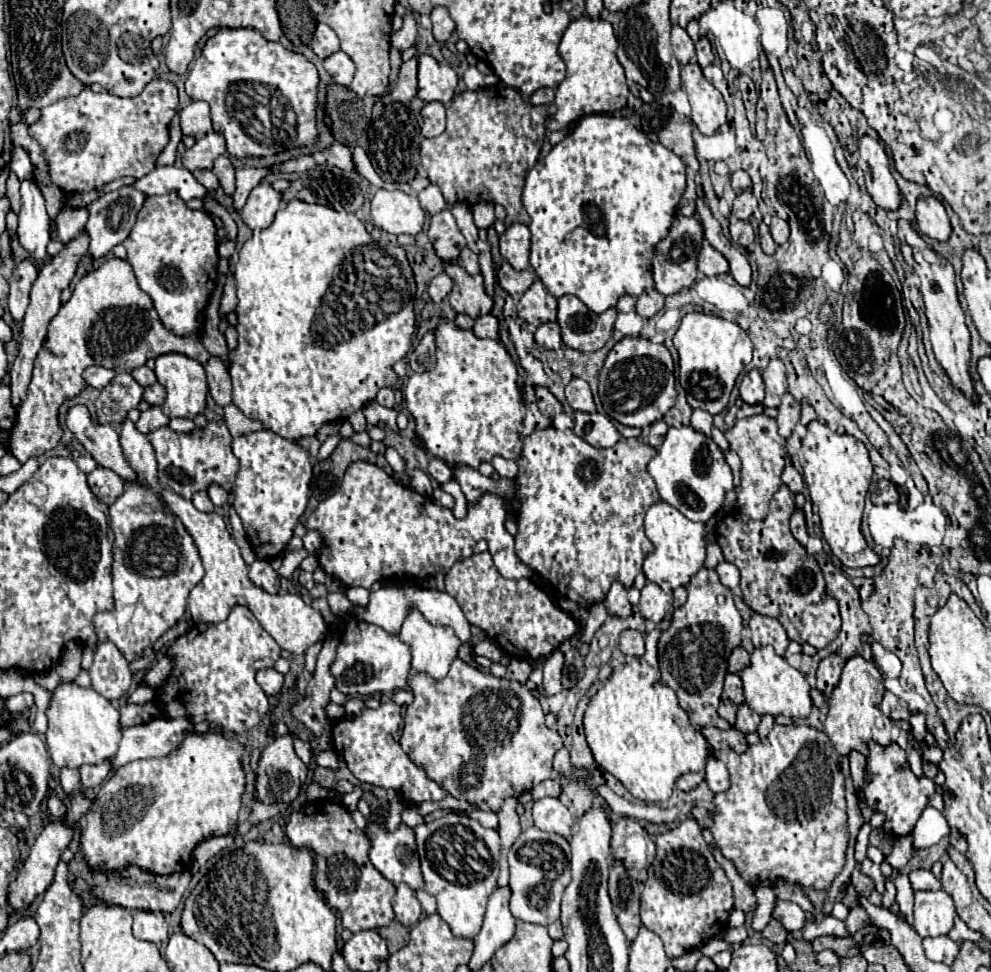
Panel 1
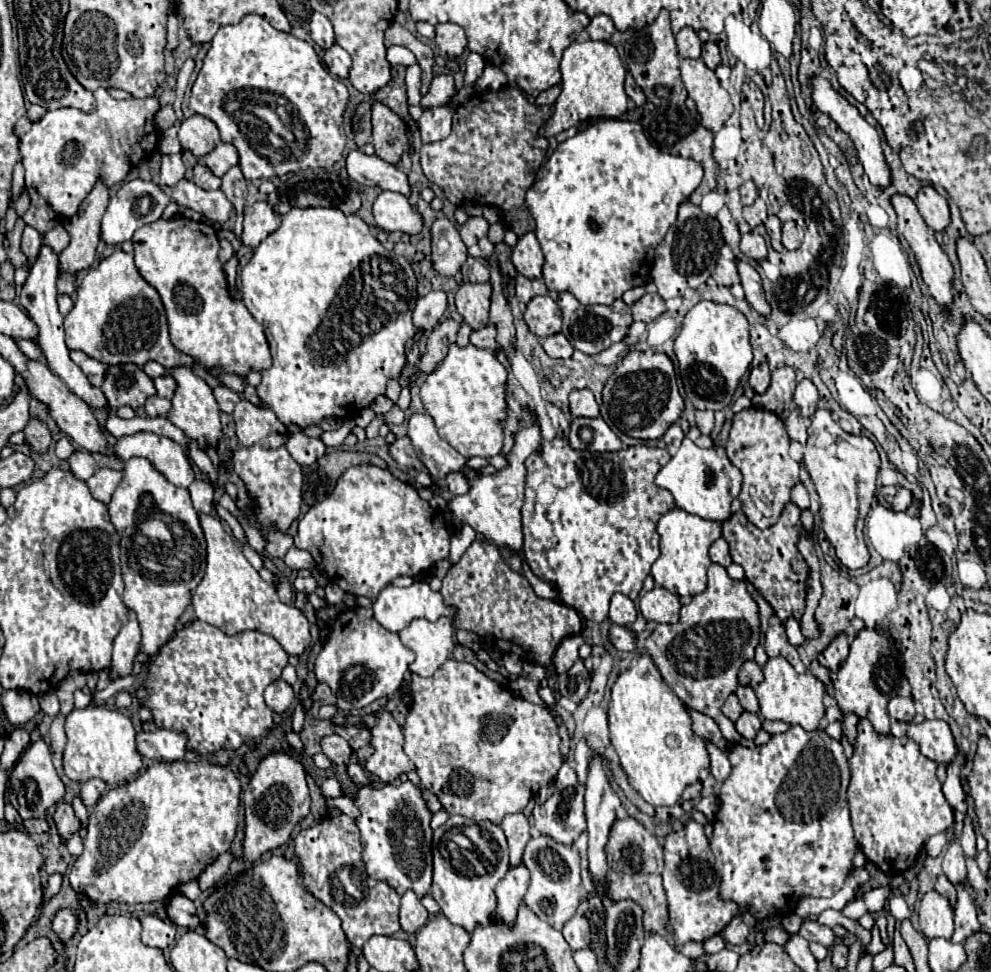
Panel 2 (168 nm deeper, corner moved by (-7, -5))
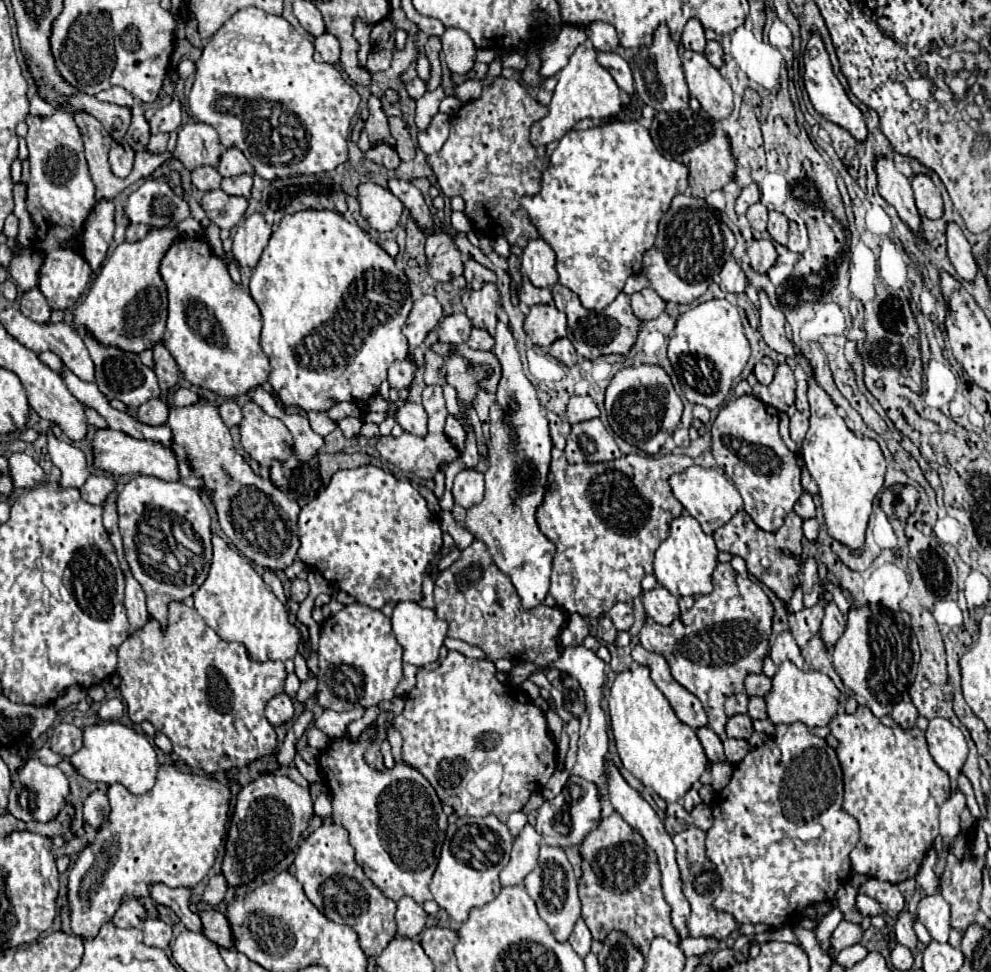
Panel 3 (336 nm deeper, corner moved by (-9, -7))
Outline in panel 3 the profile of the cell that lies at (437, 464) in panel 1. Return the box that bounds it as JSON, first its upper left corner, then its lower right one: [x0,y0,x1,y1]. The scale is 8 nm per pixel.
[453,471,483,509]

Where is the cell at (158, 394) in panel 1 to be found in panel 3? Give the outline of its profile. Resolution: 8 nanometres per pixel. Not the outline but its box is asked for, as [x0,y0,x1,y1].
[137,399,169,425]

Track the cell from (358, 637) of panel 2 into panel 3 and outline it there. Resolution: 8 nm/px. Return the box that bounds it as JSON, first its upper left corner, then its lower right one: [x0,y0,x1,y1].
[317,605,401,711]

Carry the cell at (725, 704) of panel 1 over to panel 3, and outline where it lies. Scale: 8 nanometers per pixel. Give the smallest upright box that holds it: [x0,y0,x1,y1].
[725,693,749,717]

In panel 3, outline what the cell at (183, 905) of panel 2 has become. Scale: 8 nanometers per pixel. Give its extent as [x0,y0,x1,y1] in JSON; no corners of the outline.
[201,911,235,949]

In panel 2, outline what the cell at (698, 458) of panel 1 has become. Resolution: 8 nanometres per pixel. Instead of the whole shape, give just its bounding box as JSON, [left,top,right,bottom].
[655,437,743,521]

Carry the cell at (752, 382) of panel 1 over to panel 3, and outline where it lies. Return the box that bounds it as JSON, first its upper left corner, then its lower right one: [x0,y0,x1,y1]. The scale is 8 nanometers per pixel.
[755,357,775,385]

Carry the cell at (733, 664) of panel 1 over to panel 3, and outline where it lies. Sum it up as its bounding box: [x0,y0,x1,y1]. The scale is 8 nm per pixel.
[745,675,771,697]

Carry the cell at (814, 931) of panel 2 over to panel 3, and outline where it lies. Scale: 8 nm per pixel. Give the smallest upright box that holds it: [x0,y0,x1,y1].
[831,921,863,951]

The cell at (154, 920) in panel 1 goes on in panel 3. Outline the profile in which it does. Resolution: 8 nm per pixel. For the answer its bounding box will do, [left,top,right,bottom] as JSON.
[143,919,171,949]

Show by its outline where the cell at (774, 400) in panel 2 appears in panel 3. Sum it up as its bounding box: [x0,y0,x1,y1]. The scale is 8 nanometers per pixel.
[753,363,795,411]

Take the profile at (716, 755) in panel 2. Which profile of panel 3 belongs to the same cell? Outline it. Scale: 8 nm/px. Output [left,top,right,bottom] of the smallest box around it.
[697,727,725,763]

